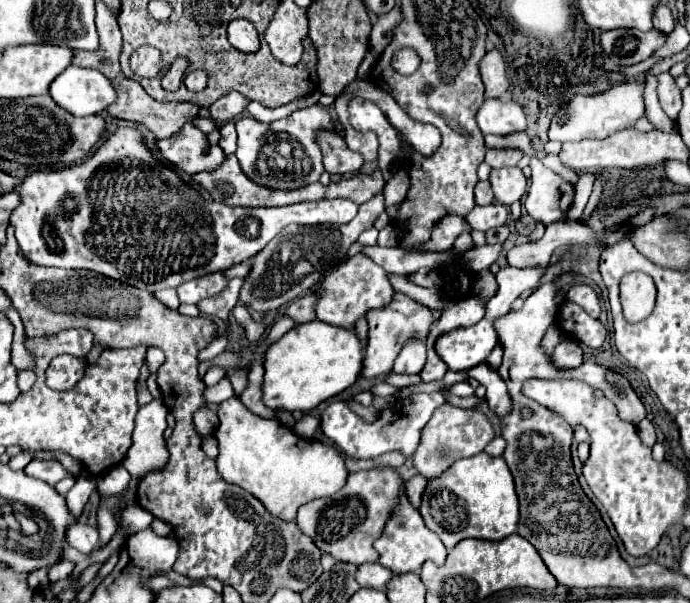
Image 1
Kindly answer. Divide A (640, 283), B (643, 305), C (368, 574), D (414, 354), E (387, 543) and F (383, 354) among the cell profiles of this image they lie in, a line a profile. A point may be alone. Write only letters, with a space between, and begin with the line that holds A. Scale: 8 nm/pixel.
A B
C
D
E
F

